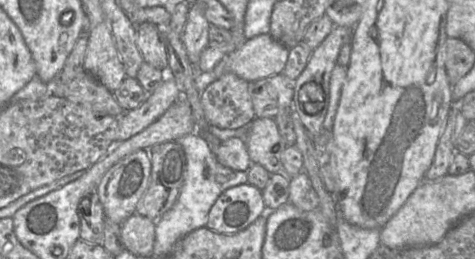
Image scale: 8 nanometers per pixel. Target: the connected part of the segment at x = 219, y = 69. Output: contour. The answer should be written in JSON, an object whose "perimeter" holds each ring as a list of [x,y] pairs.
{"perimeter":[[[269,34],[245,40],[236,51],[224,57],[213,70],[197,73],[196,88],[201,93],[224,73],[231,72],[252,83],[283,73],[289,49]]]}

